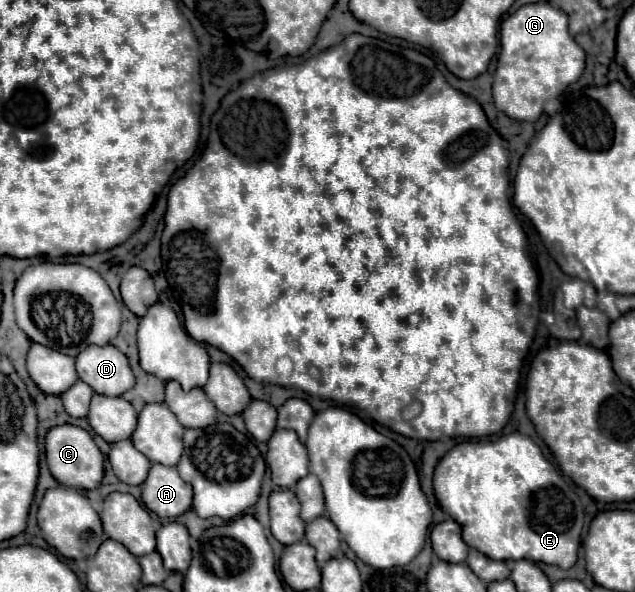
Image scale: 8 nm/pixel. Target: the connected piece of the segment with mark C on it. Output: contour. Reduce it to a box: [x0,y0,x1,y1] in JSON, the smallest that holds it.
[45,425,103,489]

